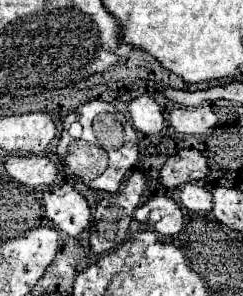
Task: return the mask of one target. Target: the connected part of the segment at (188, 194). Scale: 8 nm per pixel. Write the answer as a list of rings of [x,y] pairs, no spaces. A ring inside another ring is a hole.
[[[184,184],[182,192],[180,192],[180,200],[182,204],[192,210],[192,212],[200,212],[200,210],[210,210],[210,192],[198,184]]]

